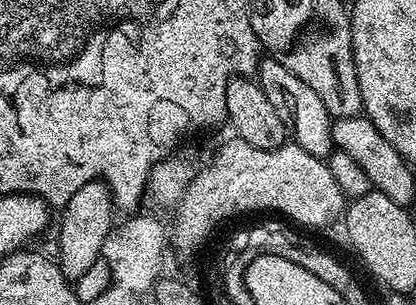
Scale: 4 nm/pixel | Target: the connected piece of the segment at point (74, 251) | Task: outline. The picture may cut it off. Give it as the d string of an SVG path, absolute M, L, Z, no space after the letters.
M93 180L72 198L61 209L62 221L58 224L58 256L56 263L62 269L67 280L75 282L82 274L89 270L94 262L102 259L102 247L108 237L112 225L115 223L116 209L110 194L110 187L101 180Z

